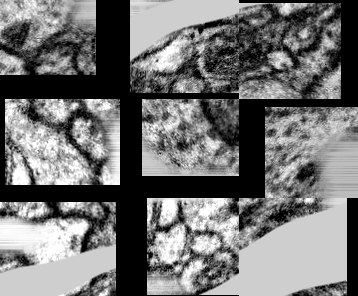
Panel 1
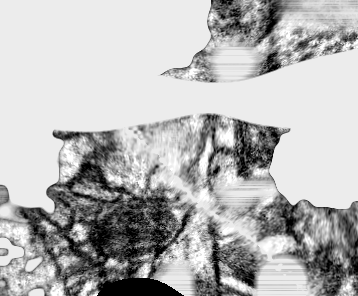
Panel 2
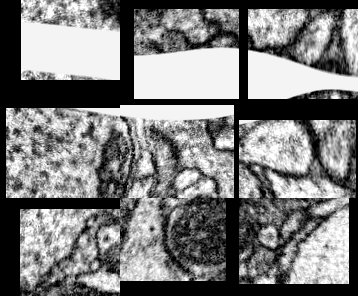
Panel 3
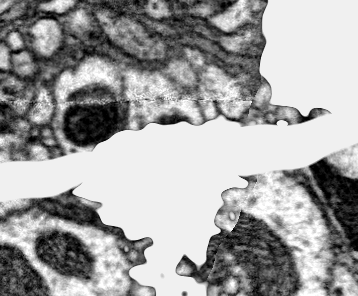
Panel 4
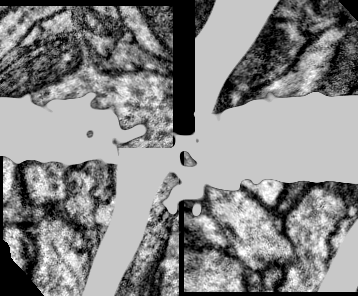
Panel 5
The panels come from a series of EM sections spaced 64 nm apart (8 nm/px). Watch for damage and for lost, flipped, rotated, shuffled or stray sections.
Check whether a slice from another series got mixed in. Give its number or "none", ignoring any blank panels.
4

